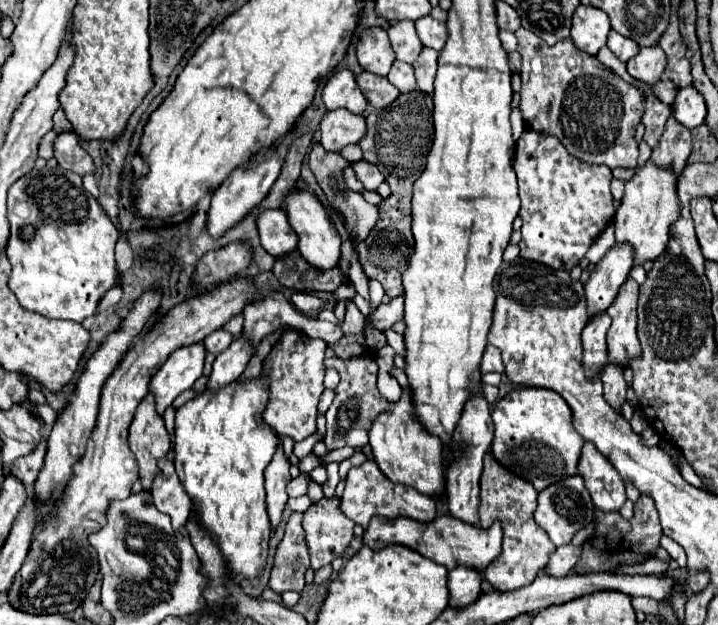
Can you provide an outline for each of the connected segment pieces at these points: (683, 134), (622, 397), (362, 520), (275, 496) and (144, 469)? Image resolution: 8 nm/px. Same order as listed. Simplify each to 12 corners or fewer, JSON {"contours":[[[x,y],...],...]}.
{"contours":[[[670,116],[650,162],[678,178],[692,152],[692,134]],[[606,364],[602,372],[604,398],[620,412],[626,402],[622,368]],[[374,460],[350,468],[340,508],[368,528],[376,514],[436,518],[430,496],[388,482]],[[282,446],[266,468],[266,506],[278,528],[292,480]],[[148,394],[132,420],[128,442],[140,482],[150,492],[158,460],[172,448]]]}

